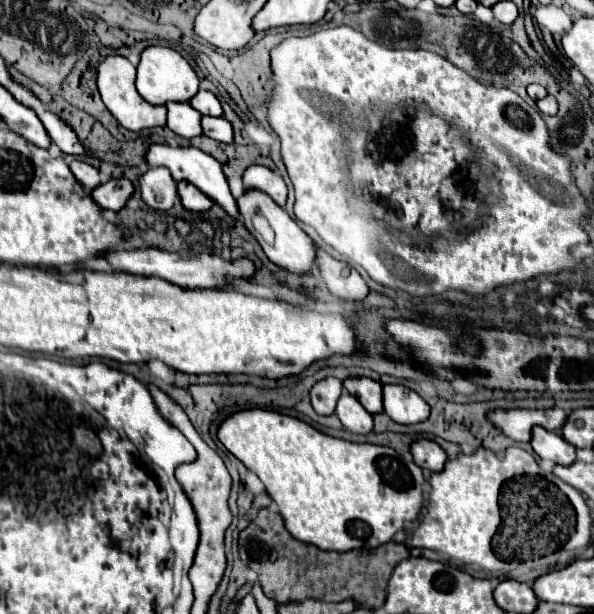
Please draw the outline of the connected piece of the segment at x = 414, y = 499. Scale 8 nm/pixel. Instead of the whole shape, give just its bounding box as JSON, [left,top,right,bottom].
[219,409,425,551]

